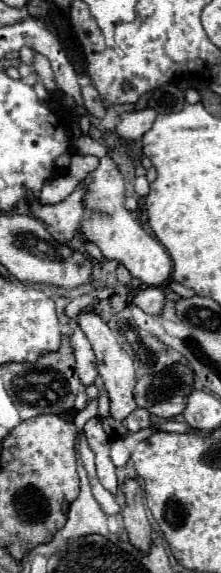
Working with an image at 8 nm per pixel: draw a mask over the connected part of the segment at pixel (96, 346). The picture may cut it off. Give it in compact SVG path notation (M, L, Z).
M94 312L80 314L80 328L86 334L86 338L90 340L92 350L96 354L98 372L100 372L100 376L104 380L104 388L106 388L108 398L110 398L110 416L116 418L116 420L126 420L126 416L136 410L136 400L134 400L136 376L134 376L132 358L122 350L122 346L118 344L118 340L114 338L110 328L106 326L106 322L98 314L94 314Z

